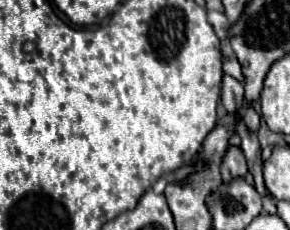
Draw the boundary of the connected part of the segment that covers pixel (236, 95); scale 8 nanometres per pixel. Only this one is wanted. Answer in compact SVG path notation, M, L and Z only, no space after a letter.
M231 75L223 77L223 93L221 93L221 103L223 107L233 113L235 109L239 109L243 105L243 87L239 85L237 79L233 79Z

